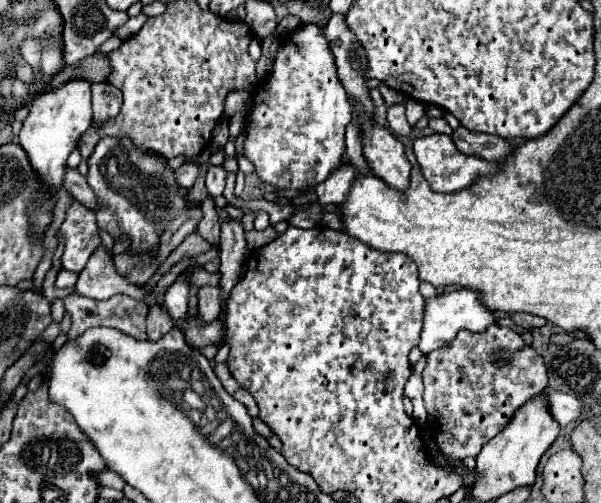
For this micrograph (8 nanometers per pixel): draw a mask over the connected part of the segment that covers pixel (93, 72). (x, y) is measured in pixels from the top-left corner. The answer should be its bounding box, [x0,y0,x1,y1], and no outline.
[50,55,110,87]

